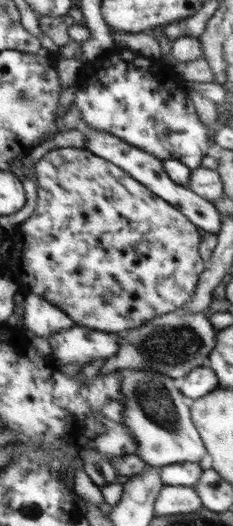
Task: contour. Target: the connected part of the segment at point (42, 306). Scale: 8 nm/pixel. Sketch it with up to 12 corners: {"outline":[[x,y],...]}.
{"outline":[[34,293],[24,297],[22,327],[46,340],[75,326]]}

